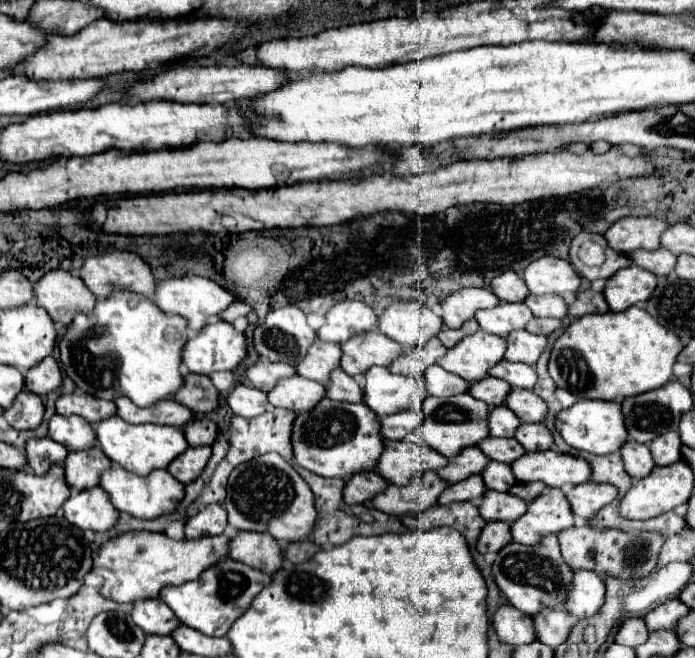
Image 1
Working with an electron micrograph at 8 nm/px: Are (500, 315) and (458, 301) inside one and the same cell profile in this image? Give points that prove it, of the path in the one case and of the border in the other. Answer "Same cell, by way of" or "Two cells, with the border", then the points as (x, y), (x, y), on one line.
Two cells, with the border (474, 319), (474, 315), (477, 310), (485, 308), (494, 308), (495, 306), (498, 306), (498, 303), (500, 301)

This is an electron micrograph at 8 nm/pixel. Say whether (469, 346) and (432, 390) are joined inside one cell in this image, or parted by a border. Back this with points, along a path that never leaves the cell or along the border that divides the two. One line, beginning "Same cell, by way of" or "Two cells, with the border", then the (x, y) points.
Two cells, with the border (436, 364), (441, 366), (441, 368), (447, 370), (447, 372), (452, 372), (457, 376), (461, 376), (463, 380), (466, 380), (470, 383)

